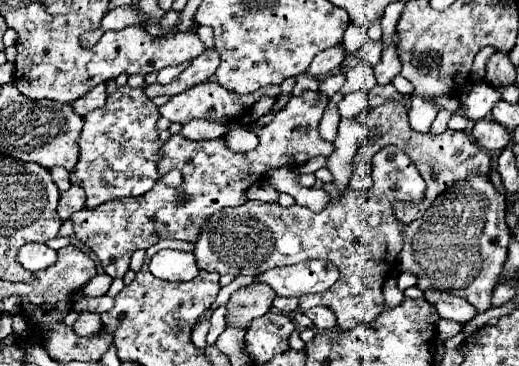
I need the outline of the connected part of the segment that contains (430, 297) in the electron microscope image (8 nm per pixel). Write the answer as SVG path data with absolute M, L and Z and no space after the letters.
M425 292L425 300L435 304L441 318L455 320L459 324L467 324L475 316L475 308L467 300L447 292Z

